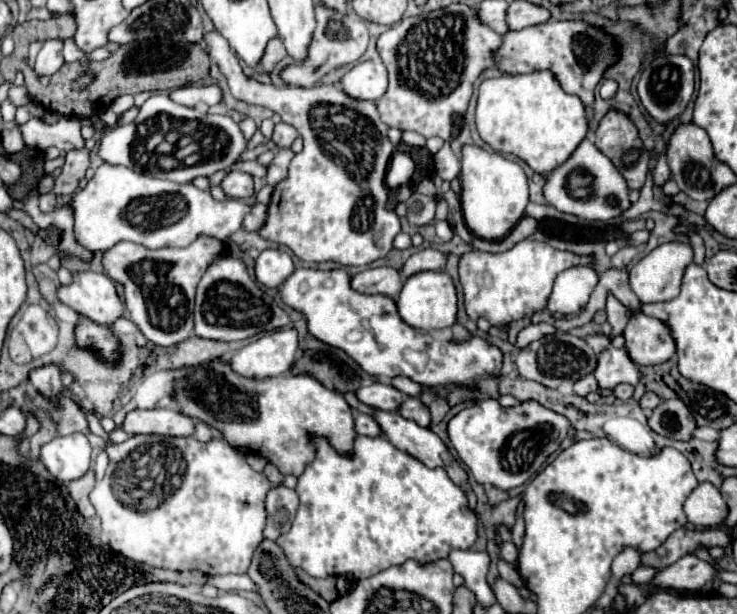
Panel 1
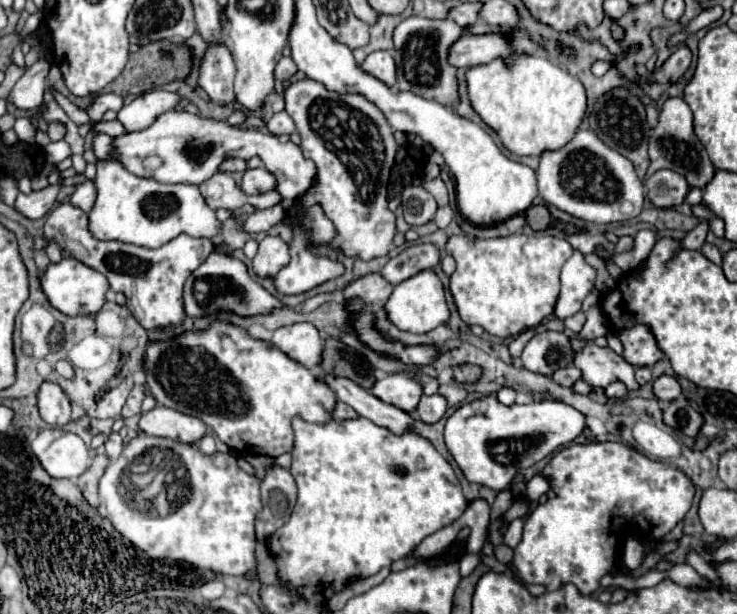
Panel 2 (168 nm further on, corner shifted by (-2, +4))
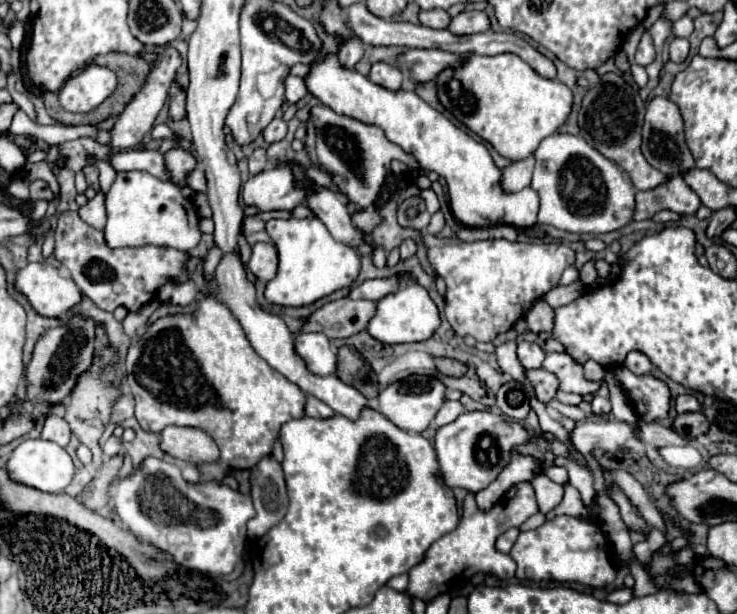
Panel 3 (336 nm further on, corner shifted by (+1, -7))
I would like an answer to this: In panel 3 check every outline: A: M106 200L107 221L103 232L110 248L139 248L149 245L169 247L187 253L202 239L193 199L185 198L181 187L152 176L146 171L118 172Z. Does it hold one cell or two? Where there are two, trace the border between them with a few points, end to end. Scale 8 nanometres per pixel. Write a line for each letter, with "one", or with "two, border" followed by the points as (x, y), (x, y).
A: one

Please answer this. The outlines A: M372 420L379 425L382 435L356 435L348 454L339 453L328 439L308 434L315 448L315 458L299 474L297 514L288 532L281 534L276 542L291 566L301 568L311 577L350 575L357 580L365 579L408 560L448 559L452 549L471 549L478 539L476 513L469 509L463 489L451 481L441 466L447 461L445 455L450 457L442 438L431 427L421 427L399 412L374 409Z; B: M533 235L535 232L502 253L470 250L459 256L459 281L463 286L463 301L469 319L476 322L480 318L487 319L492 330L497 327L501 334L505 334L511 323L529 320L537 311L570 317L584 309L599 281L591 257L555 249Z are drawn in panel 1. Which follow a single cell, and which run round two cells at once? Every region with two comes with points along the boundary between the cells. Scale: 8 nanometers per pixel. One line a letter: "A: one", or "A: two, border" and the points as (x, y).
A: two, border (381, 435), (429, 467), (442, 467)
B: two, border (591, 266), (589, 264), (575, 264), (561, 270), (554, 278), (546, 302), (546, 310)

